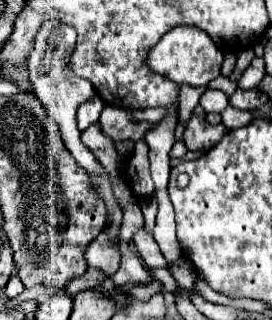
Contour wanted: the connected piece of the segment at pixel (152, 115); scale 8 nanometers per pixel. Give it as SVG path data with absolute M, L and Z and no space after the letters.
M145 109L145 111L135 111L135 113L133 113L133 117L135 117L137 121L145 119L145 121L157 123L159 119L163 119L163 117L165 117L165 109Z

